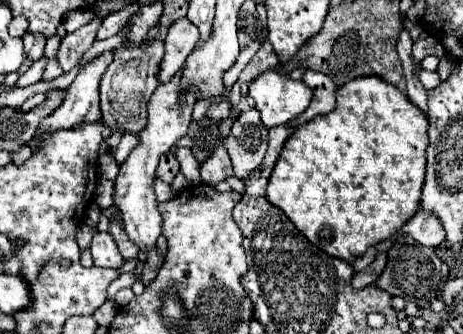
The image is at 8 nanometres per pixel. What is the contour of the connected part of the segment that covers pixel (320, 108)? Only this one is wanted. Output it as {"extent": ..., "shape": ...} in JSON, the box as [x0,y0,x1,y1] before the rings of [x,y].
{"extent":[288,69,336,127],"shape":[[[308,69],[308,71],[304,73],[304,79],[302,79],[302,81],[312,89],[314,97],[312,97],[310,107],[308,107],[302,115],[298,115],[296,119],[292,119],[292,121],[288,123],[288,125],[292,125],[292,127],[298,127],[298,123],[304,125],[306,121],[314,119],[316,115],[328,113],[328,111],[332,111],[332,109],[336,107],[336,99],[334,99],[336,85],[332,83],[332,79],[330,79],[328,75],[324,75],[324,73],[320,73],[320,71],[310,71],[310,69]]]}

